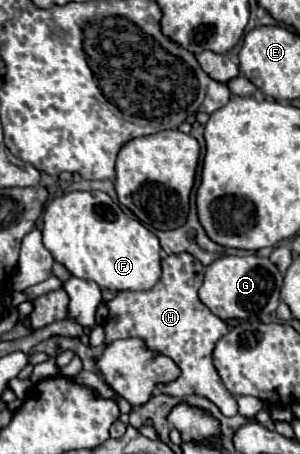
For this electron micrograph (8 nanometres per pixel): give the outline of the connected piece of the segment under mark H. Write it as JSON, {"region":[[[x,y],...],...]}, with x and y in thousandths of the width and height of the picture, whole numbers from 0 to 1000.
{"region":[[[590,557],[537,570],[537,593],[537,615],[497,641],[397,641],[370,663],[350,663],[363,681],[363,698],[343,707],[350,764],[390,747],[477,747],[497,773],[577,791],[577,800],[603,813],[590,835],[523,844],[537,866],[570,874],[690,874],[737,901],[743,914],[770,919],[790,910],[790,883],[743,852],[703,786],[717,756],[757,733],[757,716],[710,694],[657,650],[677,623],[677,584],[630,557]]]}

